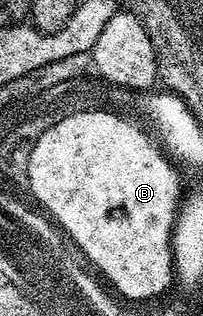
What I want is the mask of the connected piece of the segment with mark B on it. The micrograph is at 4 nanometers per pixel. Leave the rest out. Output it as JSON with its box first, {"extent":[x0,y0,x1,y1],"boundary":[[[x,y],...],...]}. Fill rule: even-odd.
{"extent":[26,108,182,299],"boundary":[[[91,108],[88,112],[78,112],[74,116],[66,116],[62,120],[54,122],[53,126],[46,128],[44,132],[36,138],[29,156],[29,166],[26,173],[28,186],[32,189],[32,194],[45,206],[47,217],[54,220],[55,225],[74,245],[84,254],[87,261],[97,266],[106,277],[112,281],[111,289],[121,298],[156,298],[159,299],[164,289],[174,282],[173,256],[172,256],[172,231],[176,223],[177,210],[180,209],[182,201],[182,191],[180,192],[180,178],[176,175],[176,170],[164,159],[165,151],[159,145],[155,146],[138,127],[132,122],[127,122],[124,118],[119,118],[108,108]]]}

